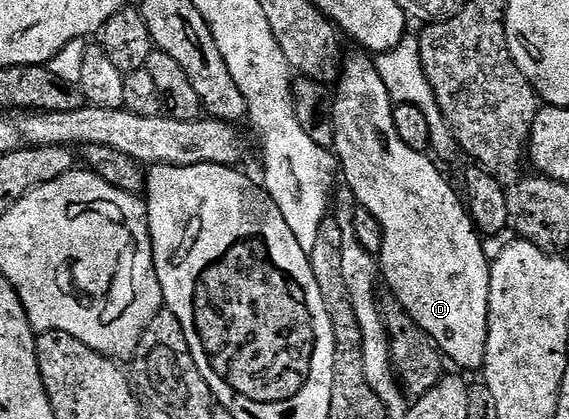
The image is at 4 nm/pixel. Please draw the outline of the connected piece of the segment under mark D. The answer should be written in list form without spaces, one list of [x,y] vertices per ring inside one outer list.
[[[360,54],[361,56],[344,57],[341,71],[335,81],[335,91],[331,96],[333,106],[333,146],[332,151],[335,153],[335,159],[339,165],[340,175],[345,176],[344,183],[353,191],[354,201],[360,207],[366,208],[375,218],[379,218],[379,226],[383,230],[383,246],[379,253],[379,272],[383,277],[383,284],[390,288],[392,299],[401,303],[405,313],[426,332],[435,343],[437,349],[441,352],[446,361],[458,364],[466,373],[484,369],[485,351],[487,350],[487,334],[489,333],[489,269],[491,261],[483,254],[481,245],[482,237],[479,235],[477,225],[473,223],[473,217],[469,214],[466,201],[462,199],[455,189],[449,185],[449,180],[433,165],[433,160],[429,154],[419,150],[411,150],[403,138],[399,138],[399,130],[395,130],[395,118],[393,117],[394,101],[389,96],[383,79],[380,78],[379,70],[375,63],[374,57],[369,54]]]

